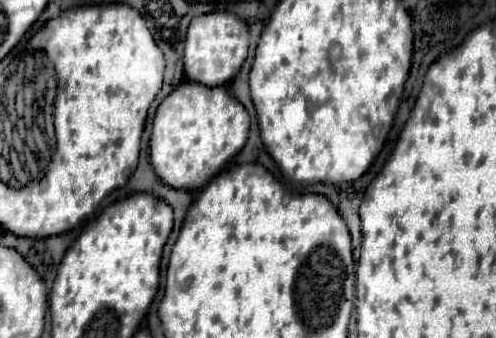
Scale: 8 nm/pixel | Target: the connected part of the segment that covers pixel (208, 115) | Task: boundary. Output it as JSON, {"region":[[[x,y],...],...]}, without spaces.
{"region":[[[181,82],[157,108],[149,142],[151,166],[163,184],[183,190],[201,190],[247,140],[249,114],[225,86],[205,88],[203,84]]]}

